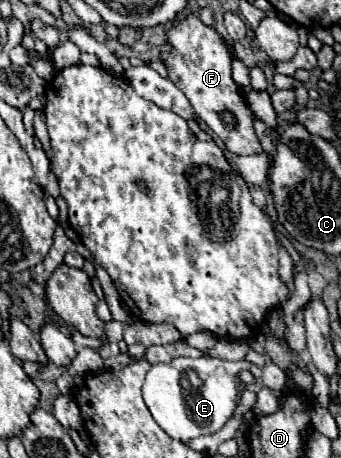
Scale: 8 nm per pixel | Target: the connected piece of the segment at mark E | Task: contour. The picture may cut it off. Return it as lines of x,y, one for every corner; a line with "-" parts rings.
174,358
172,362
154,364
144,380
144,402
158,426
174,440
188,442
202,434
220,430
236,410
236,376
240,362
202,358

